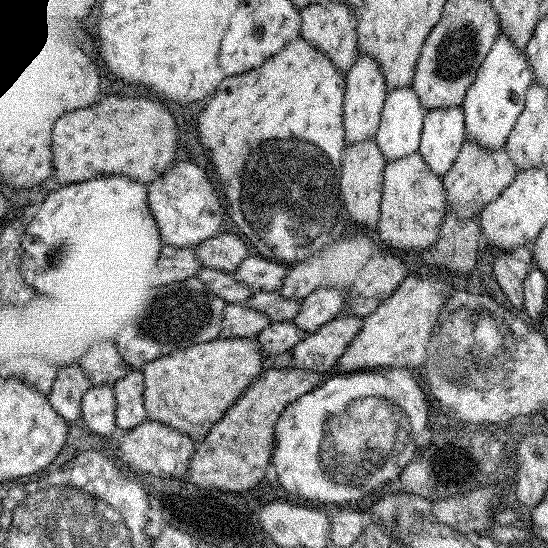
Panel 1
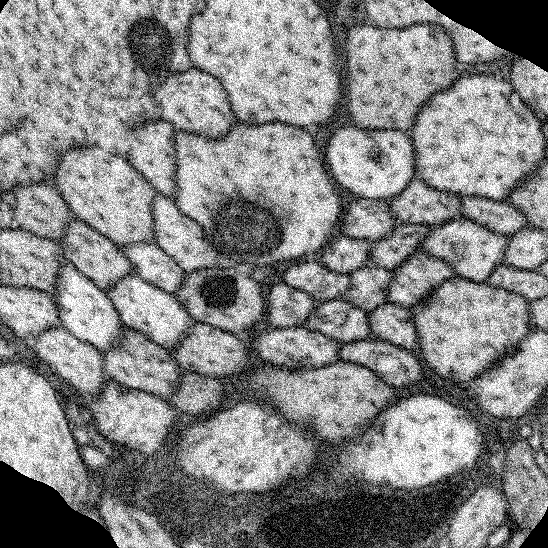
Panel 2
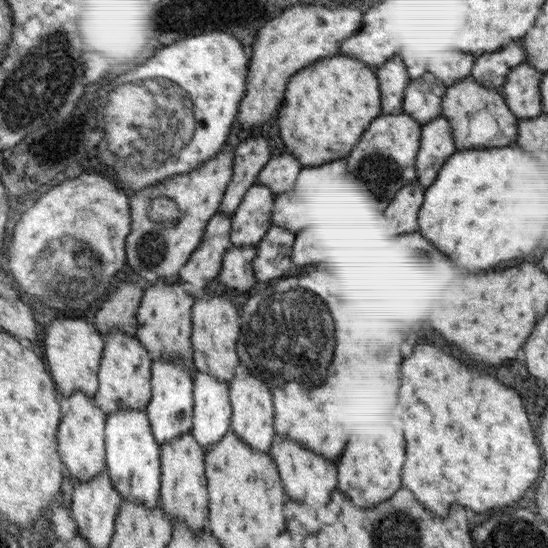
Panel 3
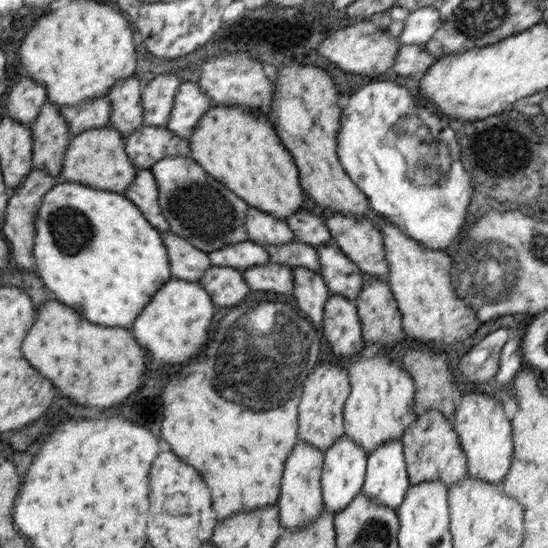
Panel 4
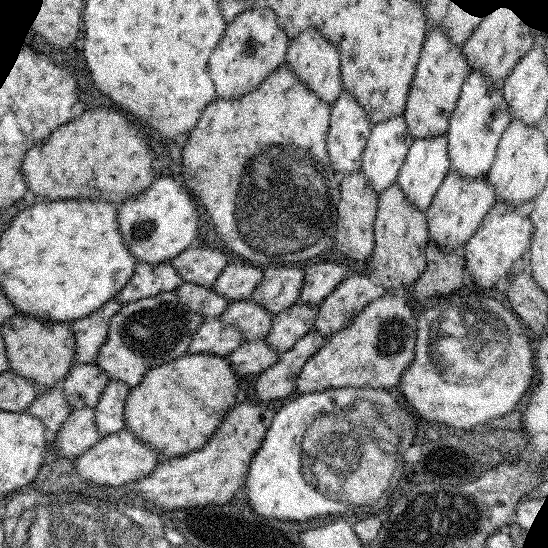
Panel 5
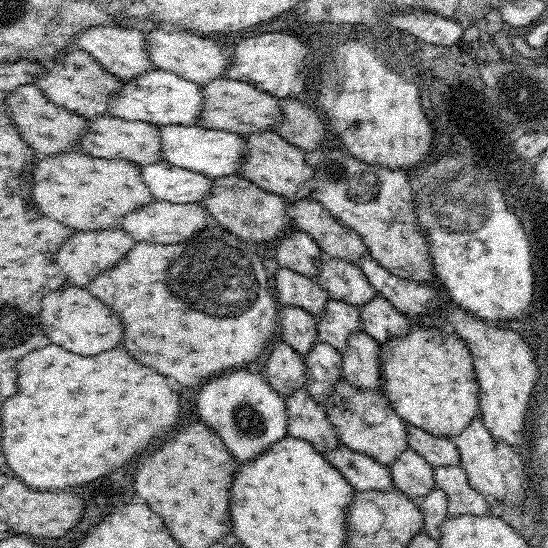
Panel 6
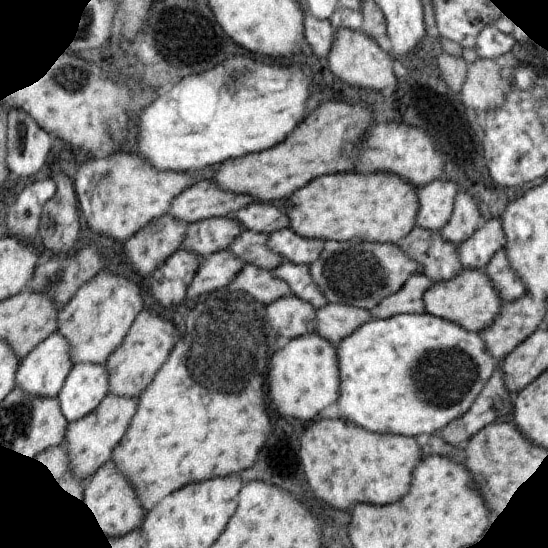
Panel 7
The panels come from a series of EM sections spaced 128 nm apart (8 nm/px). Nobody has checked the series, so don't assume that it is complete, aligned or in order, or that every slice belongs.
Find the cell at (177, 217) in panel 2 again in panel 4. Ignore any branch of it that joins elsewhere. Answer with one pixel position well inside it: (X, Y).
(299, 499)

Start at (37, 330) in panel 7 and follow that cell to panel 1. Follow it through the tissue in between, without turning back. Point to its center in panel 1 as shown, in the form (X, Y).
(476, 173)

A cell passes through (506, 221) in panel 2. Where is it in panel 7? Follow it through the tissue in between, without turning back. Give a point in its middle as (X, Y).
(408, 300)

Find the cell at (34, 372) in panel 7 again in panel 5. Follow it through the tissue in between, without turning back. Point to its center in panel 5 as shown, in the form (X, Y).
(420, 170)

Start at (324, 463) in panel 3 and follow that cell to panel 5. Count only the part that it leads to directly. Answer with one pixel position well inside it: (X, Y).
(315, 60)

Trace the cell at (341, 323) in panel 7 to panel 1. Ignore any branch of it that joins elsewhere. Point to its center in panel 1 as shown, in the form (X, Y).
(173, 264)

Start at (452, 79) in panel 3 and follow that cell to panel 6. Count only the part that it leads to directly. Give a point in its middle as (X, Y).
(433, 507)

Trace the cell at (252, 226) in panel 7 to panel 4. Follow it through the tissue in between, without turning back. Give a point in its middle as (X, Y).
(305, 224)

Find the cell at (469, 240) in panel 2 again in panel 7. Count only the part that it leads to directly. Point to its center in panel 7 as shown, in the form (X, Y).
(363, 276)

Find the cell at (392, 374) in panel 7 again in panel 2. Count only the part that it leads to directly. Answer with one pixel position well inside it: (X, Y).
(477, 136)

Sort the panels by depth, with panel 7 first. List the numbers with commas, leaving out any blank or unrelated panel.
7, 4, 1, 5, 3, 6, 2

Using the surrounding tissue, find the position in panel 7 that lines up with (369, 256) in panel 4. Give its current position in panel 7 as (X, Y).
(212, 198)

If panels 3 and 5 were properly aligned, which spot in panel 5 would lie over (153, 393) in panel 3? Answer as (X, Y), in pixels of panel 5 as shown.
(427, 200)

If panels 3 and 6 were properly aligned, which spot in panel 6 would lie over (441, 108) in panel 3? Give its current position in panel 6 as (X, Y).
(389, 480)

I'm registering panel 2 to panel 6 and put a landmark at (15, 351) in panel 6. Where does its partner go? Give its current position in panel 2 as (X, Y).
(163, 27)

